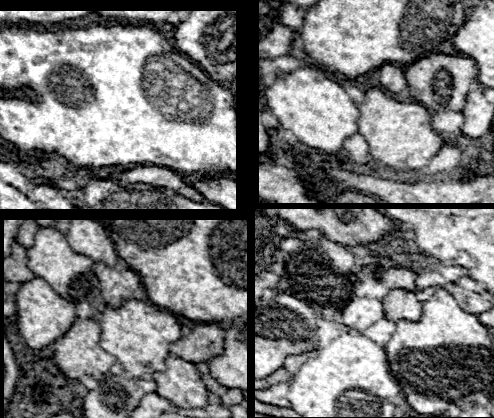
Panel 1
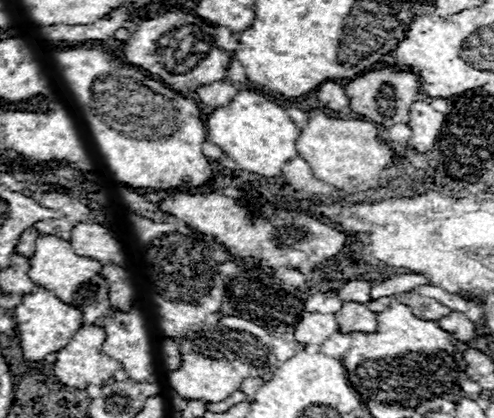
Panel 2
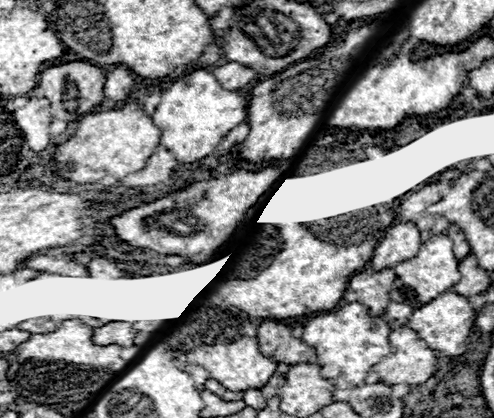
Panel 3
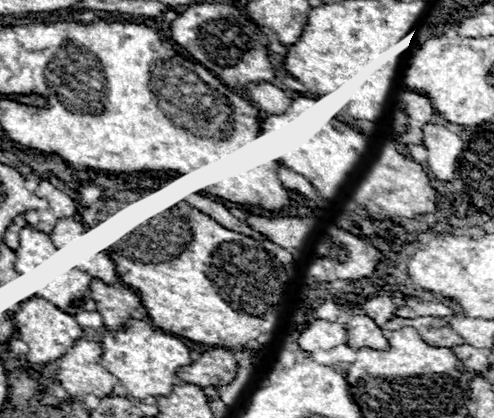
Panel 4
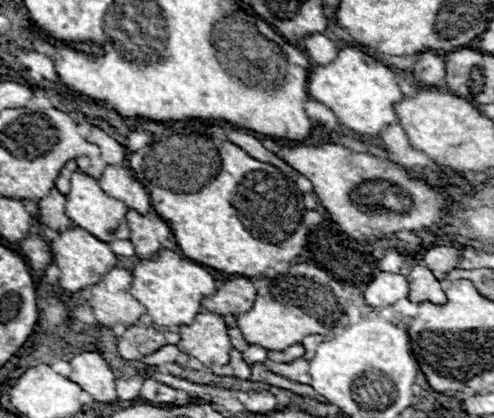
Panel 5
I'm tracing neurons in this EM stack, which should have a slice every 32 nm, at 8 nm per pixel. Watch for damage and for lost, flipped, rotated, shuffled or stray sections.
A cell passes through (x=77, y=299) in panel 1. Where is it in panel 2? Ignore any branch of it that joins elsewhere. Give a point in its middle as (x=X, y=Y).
(x=76, y=280)

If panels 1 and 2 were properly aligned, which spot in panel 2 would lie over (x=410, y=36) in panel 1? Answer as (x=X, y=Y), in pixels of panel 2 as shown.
(x=350, y=50)

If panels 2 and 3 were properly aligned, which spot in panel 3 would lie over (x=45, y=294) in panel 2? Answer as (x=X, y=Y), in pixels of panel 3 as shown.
(x=447, y=294)

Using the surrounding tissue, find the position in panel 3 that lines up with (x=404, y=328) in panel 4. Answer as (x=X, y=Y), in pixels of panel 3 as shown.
(x=77, y=322)

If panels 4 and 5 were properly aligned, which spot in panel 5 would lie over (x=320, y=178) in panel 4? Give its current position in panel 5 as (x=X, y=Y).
(x=339, y=105)

